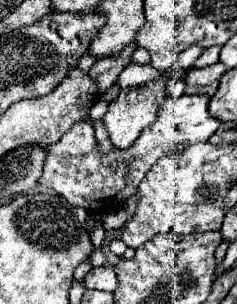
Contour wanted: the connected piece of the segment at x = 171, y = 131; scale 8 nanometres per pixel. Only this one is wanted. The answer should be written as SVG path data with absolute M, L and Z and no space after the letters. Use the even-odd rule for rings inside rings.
M179 96L175 100L169 98L163 104L157 122L145 128L133 146L129 146L127 150L113 148L109 154L97 150L97 140L91 122L75 122L71 130L61 136L59 142L47 148L47 158L43 162L43 174L39 180L41 184L53 188L69 204L81 206L97 214L107 214L117 208L123 208L123 202L137 194L145 172L161 156L179 152L197 142L205 142L217 132L221 122L209 114L207 104L207 96Z

